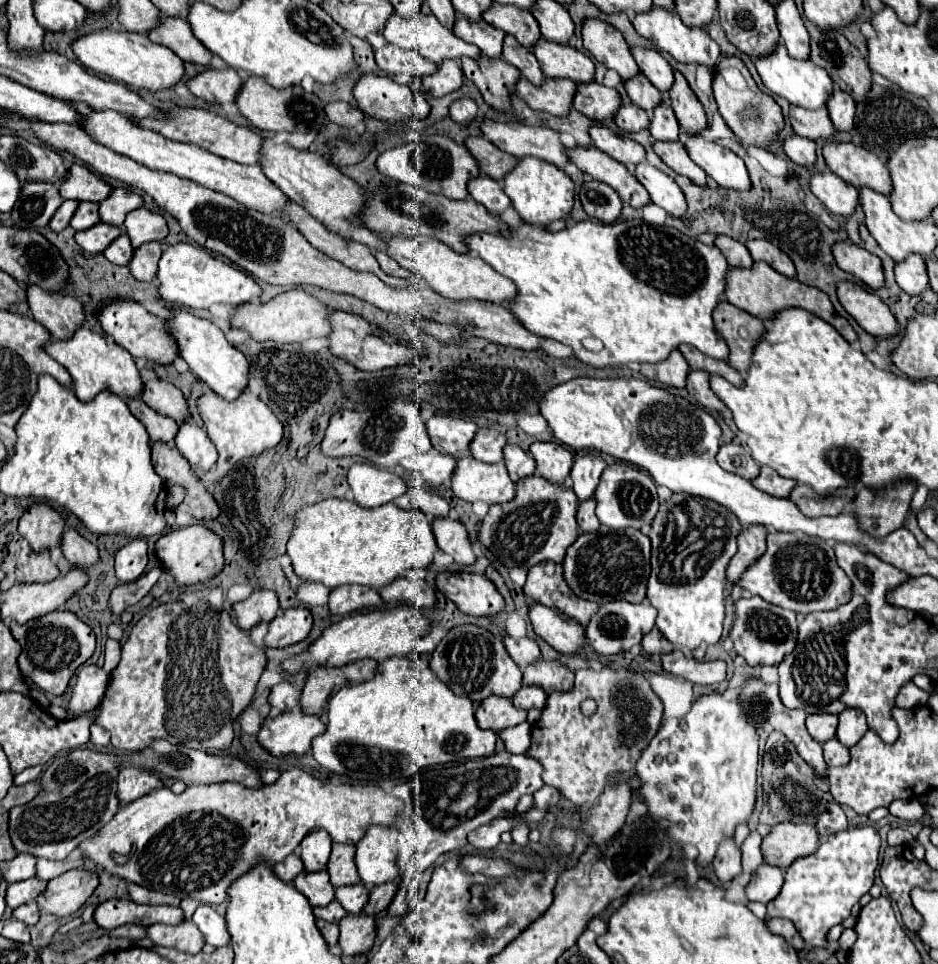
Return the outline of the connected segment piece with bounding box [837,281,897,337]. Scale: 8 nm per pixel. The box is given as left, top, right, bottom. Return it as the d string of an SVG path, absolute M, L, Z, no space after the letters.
M851 281L837 283L837 297L843 309L873 337L891 337L897 333L897 319L889 307L861 285Z

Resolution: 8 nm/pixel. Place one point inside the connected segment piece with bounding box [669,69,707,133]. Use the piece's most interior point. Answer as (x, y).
(690, 113)

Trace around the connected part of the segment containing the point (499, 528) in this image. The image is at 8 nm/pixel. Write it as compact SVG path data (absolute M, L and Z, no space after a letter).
M531 475L517 483L517 495L509 503L493 505L481 523L479 539L481 543L501 559L505 567L533 567L541 561L563 563L565 549L579 537L577 533L577 513L579 499L573 489L565 485L555 485L543 477Z

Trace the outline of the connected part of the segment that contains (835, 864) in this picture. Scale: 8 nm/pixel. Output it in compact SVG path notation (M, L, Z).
M871 825L829 835L813 855L801 857L785 869L783 889L767 903L767 917L791 919L809 947L827 947L829 929L843 923L853 905L871 889L879 847L881 837Z

